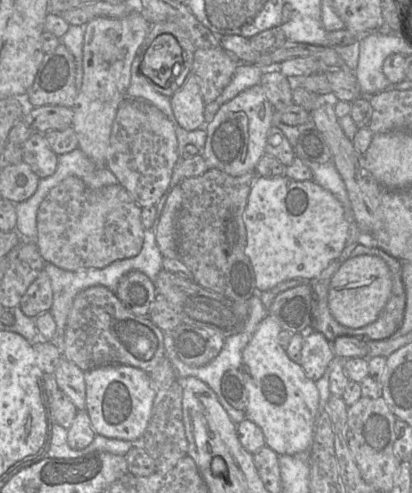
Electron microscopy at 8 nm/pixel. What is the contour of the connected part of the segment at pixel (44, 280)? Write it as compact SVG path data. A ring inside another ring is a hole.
M42 269L34 282L28 287L20 301L20 309L30 318L50 311L53 304L53 290L47 272Z

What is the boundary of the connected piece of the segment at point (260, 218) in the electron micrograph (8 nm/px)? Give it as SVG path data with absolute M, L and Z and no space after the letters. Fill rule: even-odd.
M285 174L257 176L243 213L246 228L245 254L255 273L255 286L261 292L291 279L314 279L340 256L346 246L349 222L340 201L313 180L297 181Z

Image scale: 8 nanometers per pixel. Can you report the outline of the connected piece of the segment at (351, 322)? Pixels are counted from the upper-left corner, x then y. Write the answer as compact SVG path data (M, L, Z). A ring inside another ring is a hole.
M360 255L347 259L333 275L328 291L328 307L343 326L362 328L374 322L386 306L392 291L392 272L381 257Z

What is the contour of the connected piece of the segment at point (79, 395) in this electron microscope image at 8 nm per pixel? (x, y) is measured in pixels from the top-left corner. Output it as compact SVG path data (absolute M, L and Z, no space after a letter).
M61 356L54 376L59 389L69 397L75 407L78 410L86 410L84 371Z

